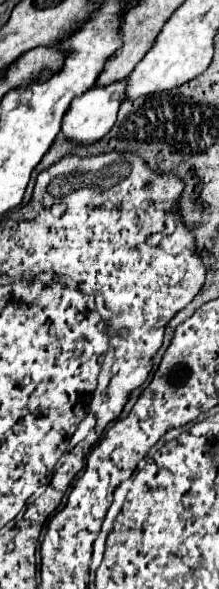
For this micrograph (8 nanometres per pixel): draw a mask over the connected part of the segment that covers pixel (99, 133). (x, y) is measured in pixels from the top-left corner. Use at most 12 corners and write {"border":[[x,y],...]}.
{"border":[[126,80],[90,88],[62,118],[66,140],[86,146],[116,122]]}

